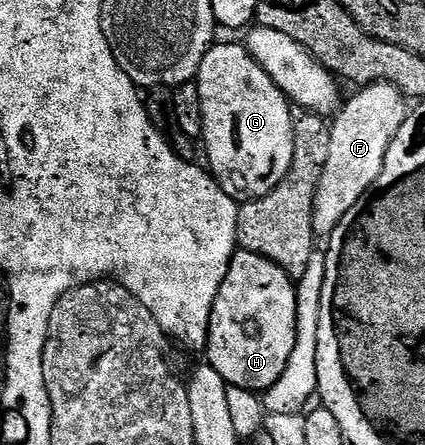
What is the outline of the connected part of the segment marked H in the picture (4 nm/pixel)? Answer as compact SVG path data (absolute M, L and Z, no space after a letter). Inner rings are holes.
M238 249L233 255L231 264L225 268L225 279L219 288L219 296L215 296L215 304L211 308L211 324L209 325L209 345L207 347L208 365L213 367L215 372L219 372L219 376L223 376L223 380L229 386L238 386L241 389L252 390L254 392L266 392L276 381L283 376L284 370L287 368L291 352L295 349L296 342L296 294L297 288L294 279L287 276L287 272L283 272L283 268L279 268L271 260L267 260L263 256L259 256L255 252L247 252Z

